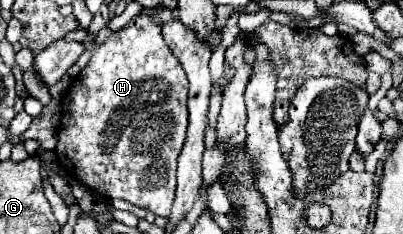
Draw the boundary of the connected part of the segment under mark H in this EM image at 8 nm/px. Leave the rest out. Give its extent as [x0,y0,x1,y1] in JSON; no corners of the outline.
[55,16,187,218]

